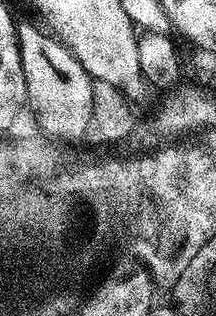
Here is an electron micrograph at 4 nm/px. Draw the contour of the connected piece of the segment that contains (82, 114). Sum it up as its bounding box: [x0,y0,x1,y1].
[17,21,94,145]

